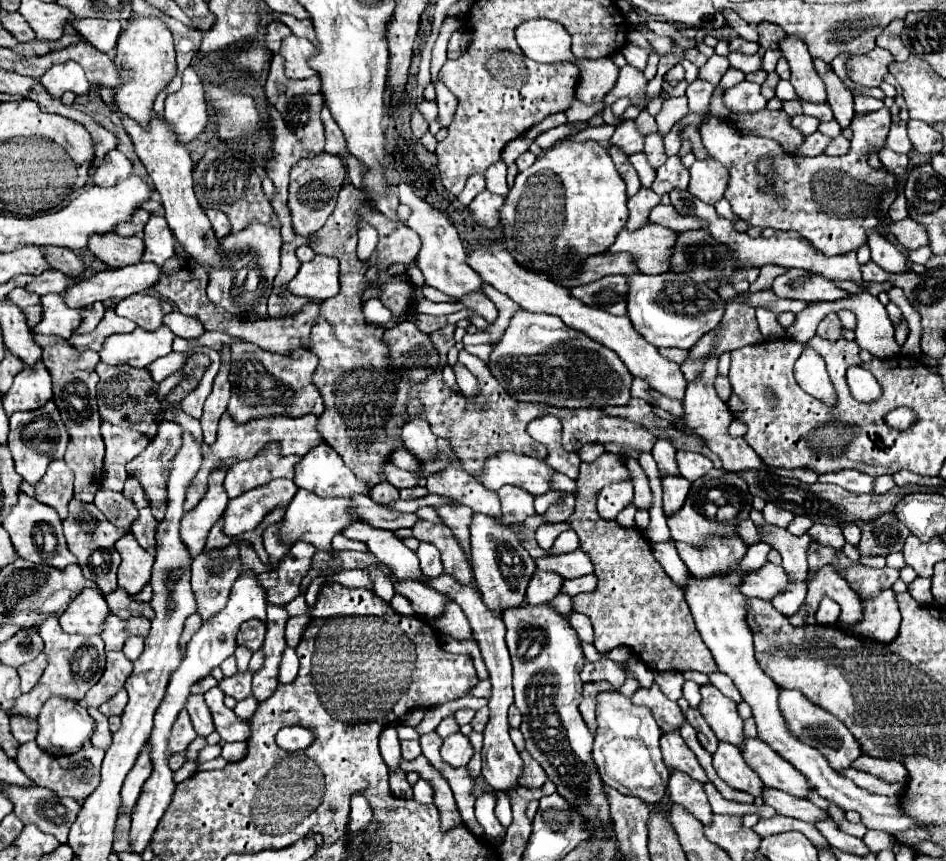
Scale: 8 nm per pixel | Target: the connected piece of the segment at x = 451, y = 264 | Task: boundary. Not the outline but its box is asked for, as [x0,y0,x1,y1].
[398,183,482,299]

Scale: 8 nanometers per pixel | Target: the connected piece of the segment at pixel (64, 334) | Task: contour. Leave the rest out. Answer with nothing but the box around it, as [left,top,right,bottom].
[32,293,80,339]

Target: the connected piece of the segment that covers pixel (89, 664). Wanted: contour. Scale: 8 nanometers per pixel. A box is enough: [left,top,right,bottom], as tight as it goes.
[10,615,106,719]

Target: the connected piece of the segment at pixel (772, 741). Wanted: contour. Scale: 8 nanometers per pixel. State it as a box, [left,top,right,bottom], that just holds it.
[686,541,918,833]

